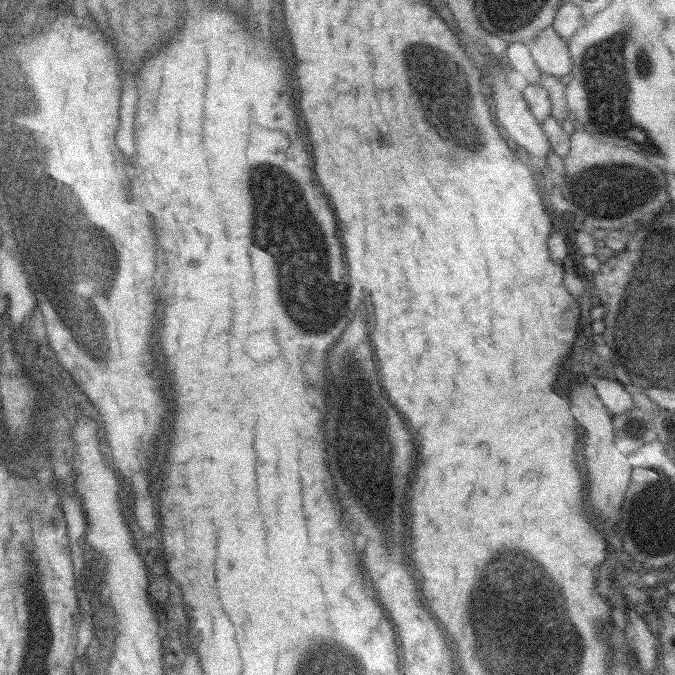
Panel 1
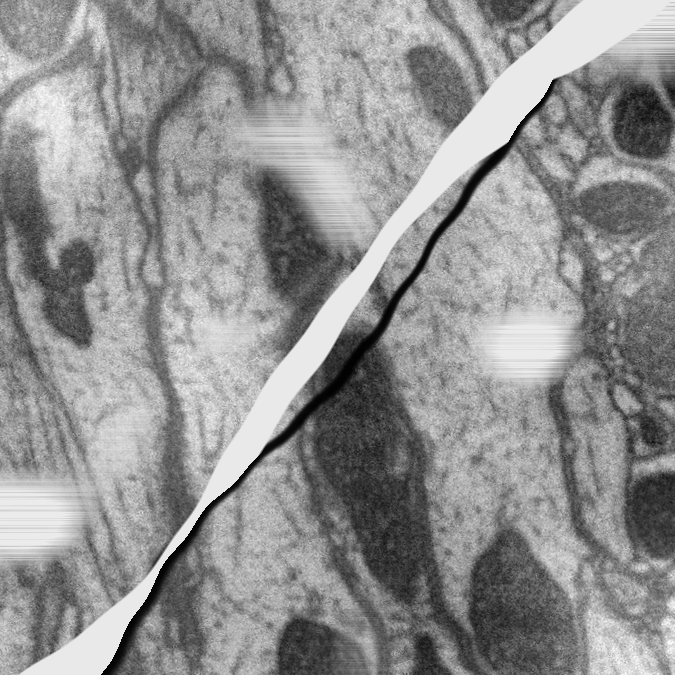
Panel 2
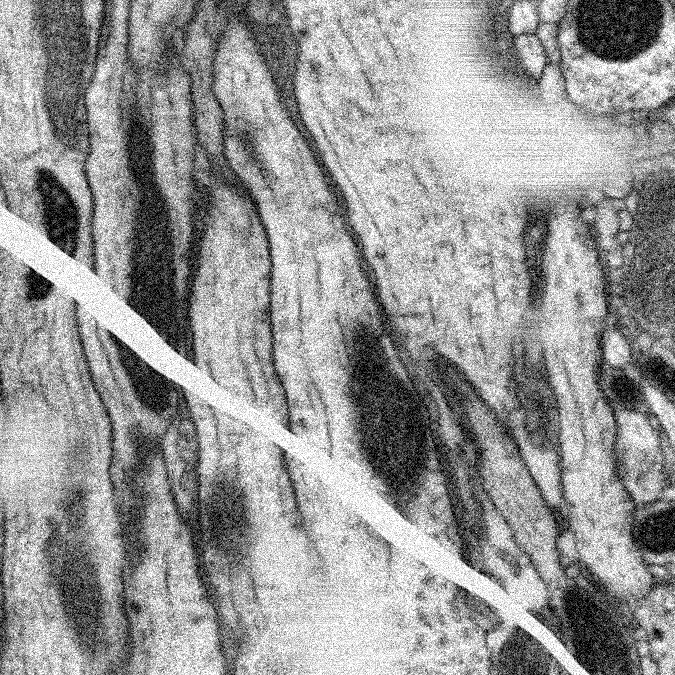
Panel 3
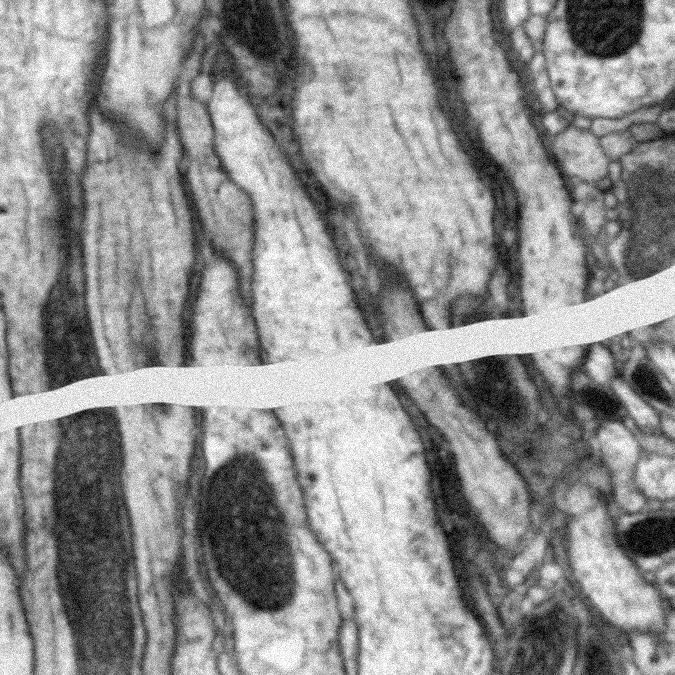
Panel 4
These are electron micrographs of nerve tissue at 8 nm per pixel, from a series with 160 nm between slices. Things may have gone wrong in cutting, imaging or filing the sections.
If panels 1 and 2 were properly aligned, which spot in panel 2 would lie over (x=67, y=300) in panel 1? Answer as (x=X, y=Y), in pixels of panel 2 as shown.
(x=40, y=281)

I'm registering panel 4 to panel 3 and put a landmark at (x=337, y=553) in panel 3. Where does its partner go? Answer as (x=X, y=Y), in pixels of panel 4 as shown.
(x=347, y=554)

